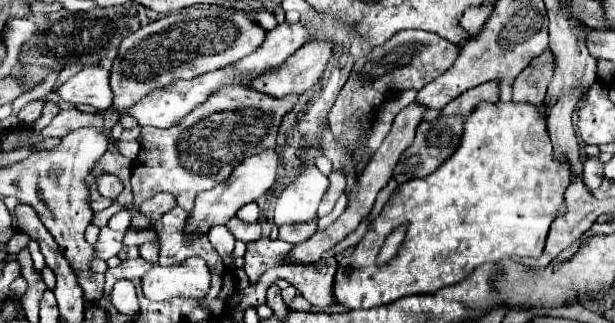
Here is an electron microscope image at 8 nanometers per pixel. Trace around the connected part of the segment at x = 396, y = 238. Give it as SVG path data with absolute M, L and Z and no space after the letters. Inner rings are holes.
M399 225L389 237L387 237L387 241L385 241L385 245L383 245L383 249L379 251L379 257L377 257L377 263L379 265L387 265L389 261L393 261L395 257L397 257L397 253L399 253L399 249L401 249L401 245L403 245L403 239L405 239L405 225Z

